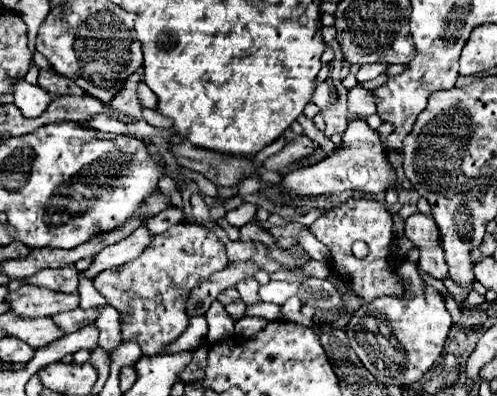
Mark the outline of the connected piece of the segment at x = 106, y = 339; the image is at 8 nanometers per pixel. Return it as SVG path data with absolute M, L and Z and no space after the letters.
M110 305L96 307L96 321L94 321L94 325L100 331L100 343L98 345L102 349L106 349L108 353L112 353L112 349L116 349L122 343L116 309L110 307Z

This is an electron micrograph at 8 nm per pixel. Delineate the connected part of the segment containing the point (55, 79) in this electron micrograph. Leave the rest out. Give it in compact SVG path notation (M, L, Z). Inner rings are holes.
M40 71L38 85L46 89L50 95L84 95L84 91L68 77L58 75L56 71Z

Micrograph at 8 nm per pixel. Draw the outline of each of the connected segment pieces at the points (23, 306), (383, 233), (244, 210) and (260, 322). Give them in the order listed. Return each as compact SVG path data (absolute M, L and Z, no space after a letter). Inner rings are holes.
M22 285L16 291L8 293L8 305L10 311L20 317L48 317L60 311L72 311L80 303L78 295L58 293L36 285Z
M350 199L348 203L334 207L326 211L320 219L316 219L310 225L312 235L322 241L330 253L332 253L332 269L344 277L344 281L354 285L354 291L364 299L372 301L374 297L380 295L400 295L402 285L396 281L396 273L390 269L390 243L394 241L392 235L392 215L390 211L376 203L376 201L366 201L366 199ZM360 239L370 247L370 253L364 259L356 259L352 255L352 243Z
M244 203L244 205L236 207L234 211L228 211L228 213L226 213L226 221L228 221L232 227L242 227L242 225L250 223L250 219L254 217L254 213L256 213L256 205Z
M242 317L236 321L236 333L250 337L250 335L256 335L266 325L268 325L268 321L262 317Z

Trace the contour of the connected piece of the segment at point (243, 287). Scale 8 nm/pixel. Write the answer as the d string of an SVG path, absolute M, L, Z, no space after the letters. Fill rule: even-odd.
M256 279L240 281L240 283L236 285L236 289L238 289L238 293L240 293L240 297L242 297L242 301L244 301L246 305L258 305L258 303L262 303L262 301L260 301L260 295L258 295L260 285L258 285Z

